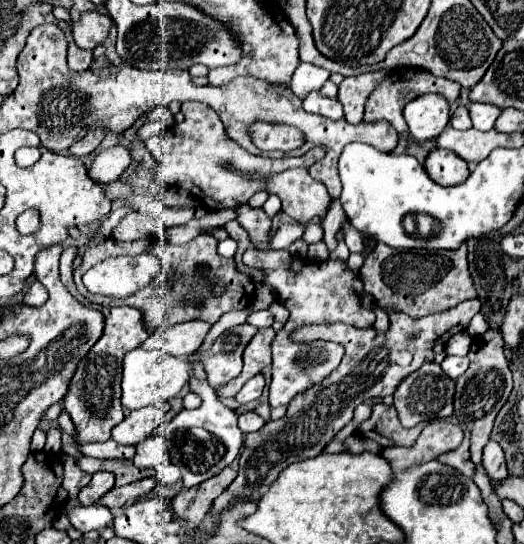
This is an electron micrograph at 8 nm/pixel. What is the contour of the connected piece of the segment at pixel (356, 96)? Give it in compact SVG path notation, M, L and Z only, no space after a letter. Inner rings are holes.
M378 69L378 71L368 71L362 75L352 75L346 77L340 83L338 91L338 101L344 105L344 117L348 123L360 123L364 119L364 105L368 95L388 77L392 69Z

